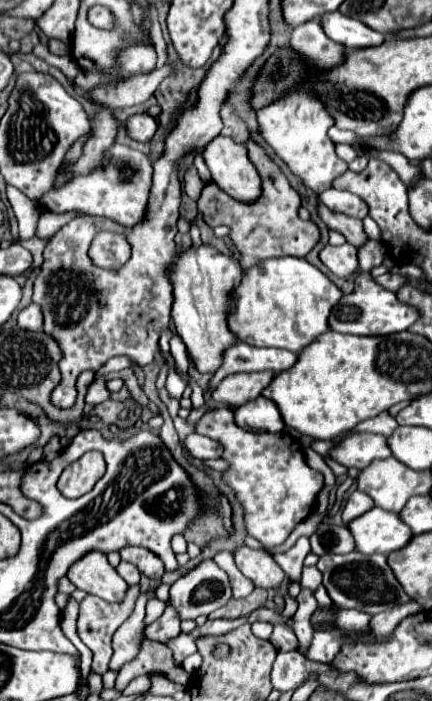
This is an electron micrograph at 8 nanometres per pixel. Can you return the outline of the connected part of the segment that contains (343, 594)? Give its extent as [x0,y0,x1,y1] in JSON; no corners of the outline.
[317,551,409,615]

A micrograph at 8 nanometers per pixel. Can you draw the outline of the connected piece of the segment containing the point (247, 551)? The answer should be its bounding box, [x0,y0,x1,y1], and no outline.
[235,547,285,589]

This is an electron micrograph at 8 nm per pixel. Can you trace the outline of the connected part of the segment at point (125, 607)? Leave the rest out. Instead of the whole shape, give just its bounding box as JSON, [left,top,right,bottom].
[77,585,141,675]

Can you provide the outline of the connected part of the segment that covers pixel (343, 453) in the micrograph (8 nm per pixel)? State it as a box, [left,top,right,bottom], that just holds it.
[329,431,391,469]

